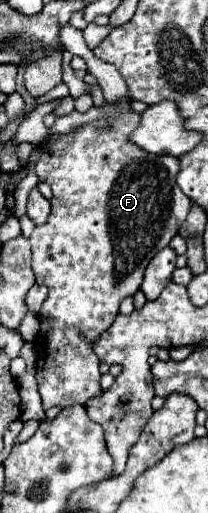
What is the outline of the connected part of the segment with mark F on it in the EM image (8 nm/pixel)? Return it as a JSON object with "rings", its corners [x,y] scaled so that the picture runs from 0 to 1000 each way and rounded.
{"rings":[[[577,193],[577,201],[510,205],[558,205],[577,220],[500,224],[413,240],[413,248],[394,244],[337,259],[212,275],[192,283],[183,314],[163,322],[125,322],[96,337],[125,345],[163,333],[183,349],[250,368],[250,415],[231,435],[173,442],[144,458],[173,552],[231,559],[231,579],[183,610],[192,645],[173,657],[173,669],[202,673],[173,676],[173,743],[212,797],[260,789],[298,797],[413,789],[423,778],[490,766],[471,723],[481,704],[452,688],[452,665],[510,645],[519,634],[548,630],[577,587],[663,567],[712,509],[856,454],[923,396],[885,376],[846,388],[856,306],[702,298],[615,271],[673,240],[673,224],[635,216],[625,197]]]}

